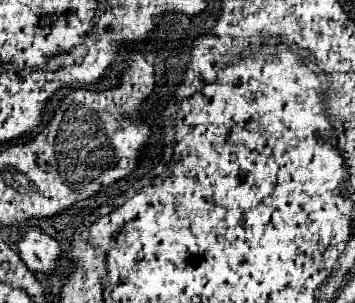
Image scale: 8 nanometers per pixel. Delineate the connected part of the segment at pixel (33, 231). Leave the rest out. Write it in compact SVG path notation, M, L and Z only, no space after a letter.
M25 228L19 242L19 256L31 268L31 272L53 274L61 248L57 240L45 236L39 228Z

